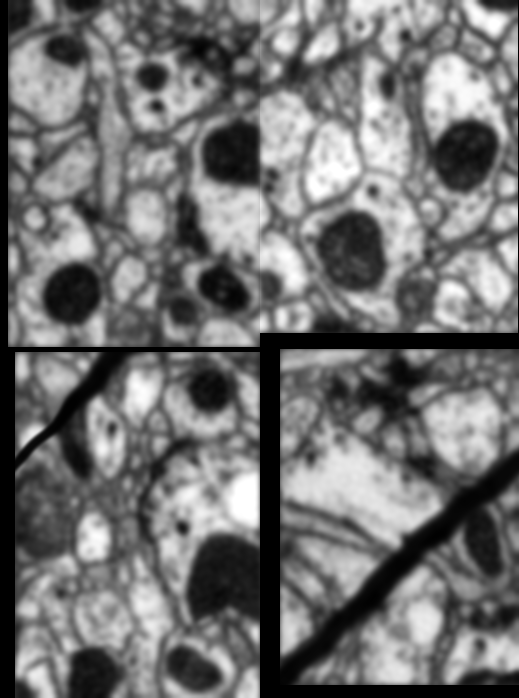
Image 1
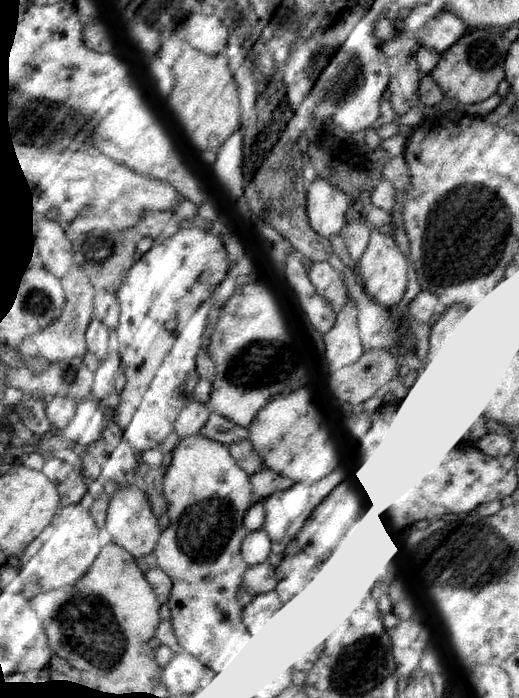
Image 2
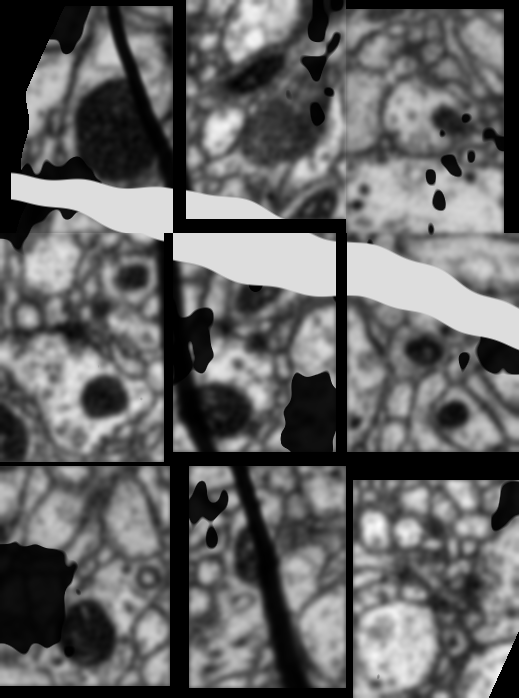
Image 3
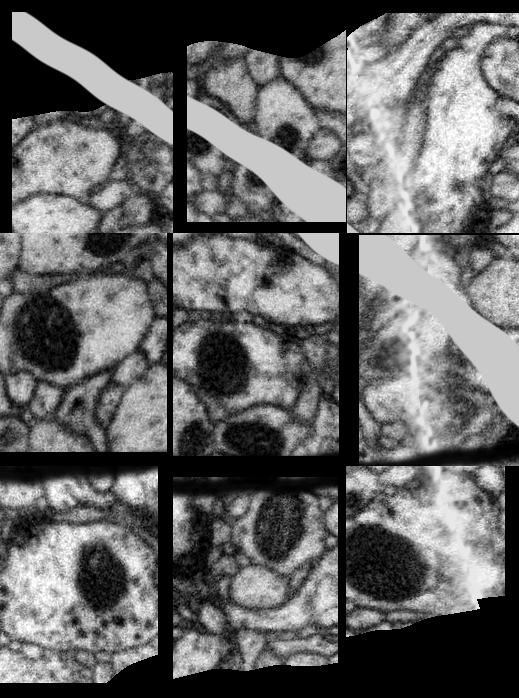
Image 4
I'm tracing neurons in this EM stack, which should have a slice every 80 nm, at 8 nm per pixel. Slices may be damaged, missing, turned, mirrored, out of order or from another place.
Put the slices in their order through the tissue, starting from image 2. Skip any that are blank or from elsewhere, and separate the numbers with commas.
2, 3, 1, 4

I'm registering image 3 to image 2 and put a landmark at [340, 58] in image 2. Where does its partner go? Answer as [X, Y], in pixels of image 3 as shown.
[278, 3]

